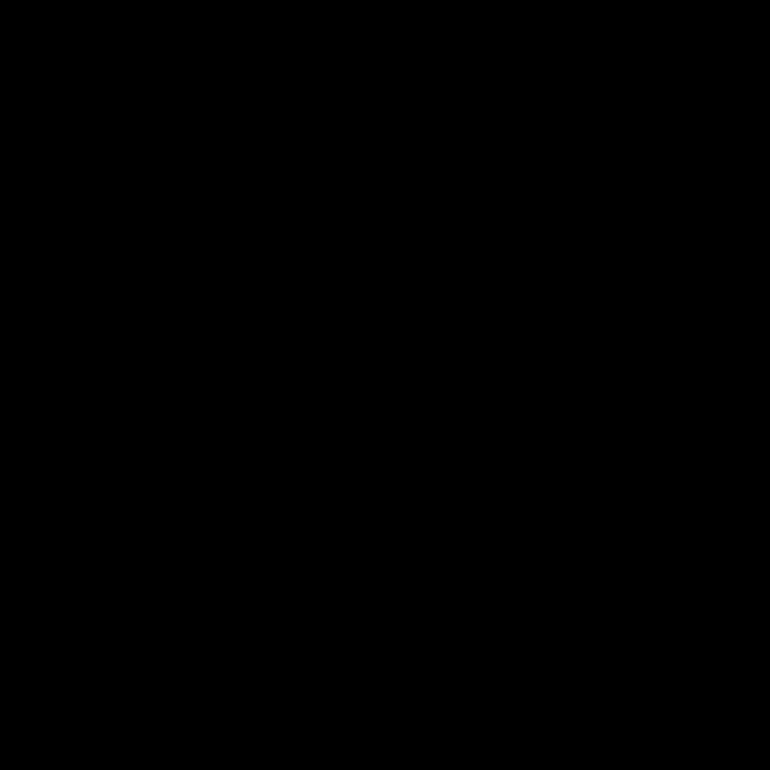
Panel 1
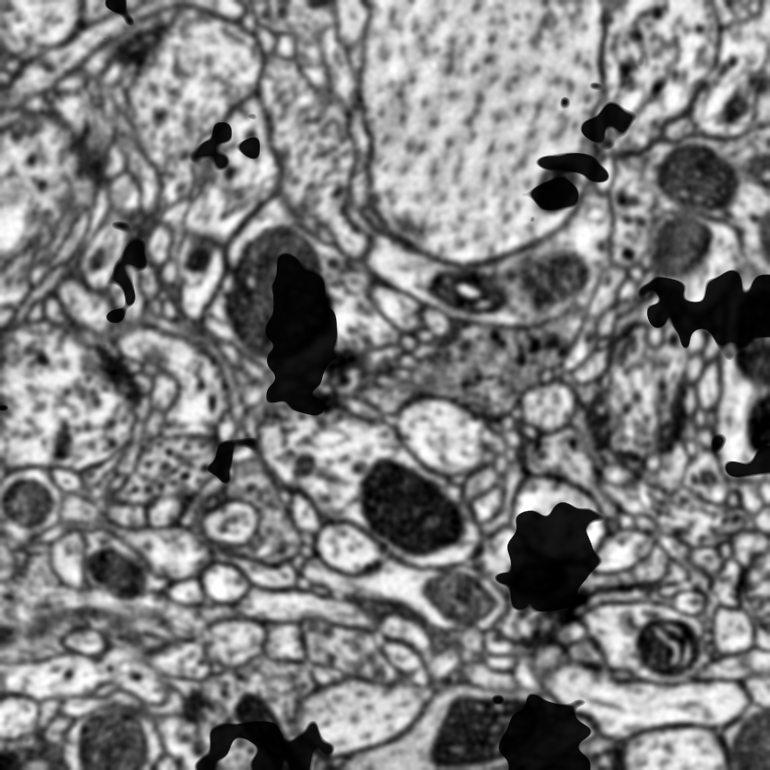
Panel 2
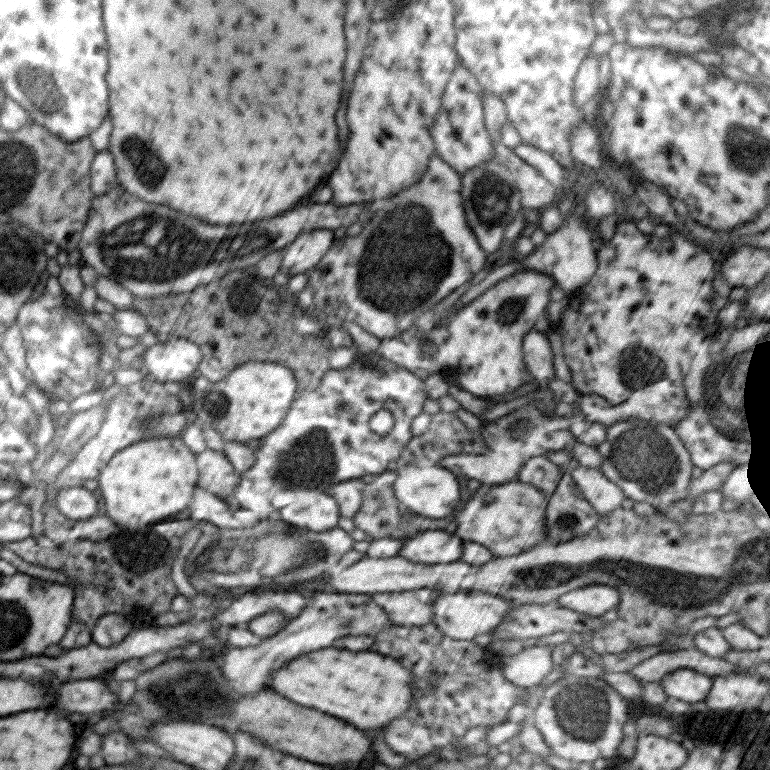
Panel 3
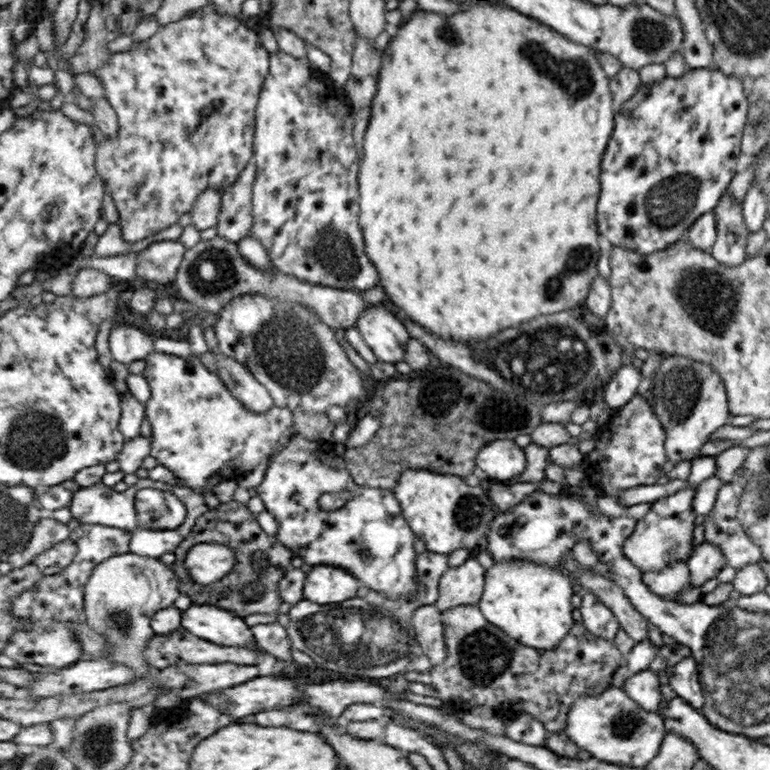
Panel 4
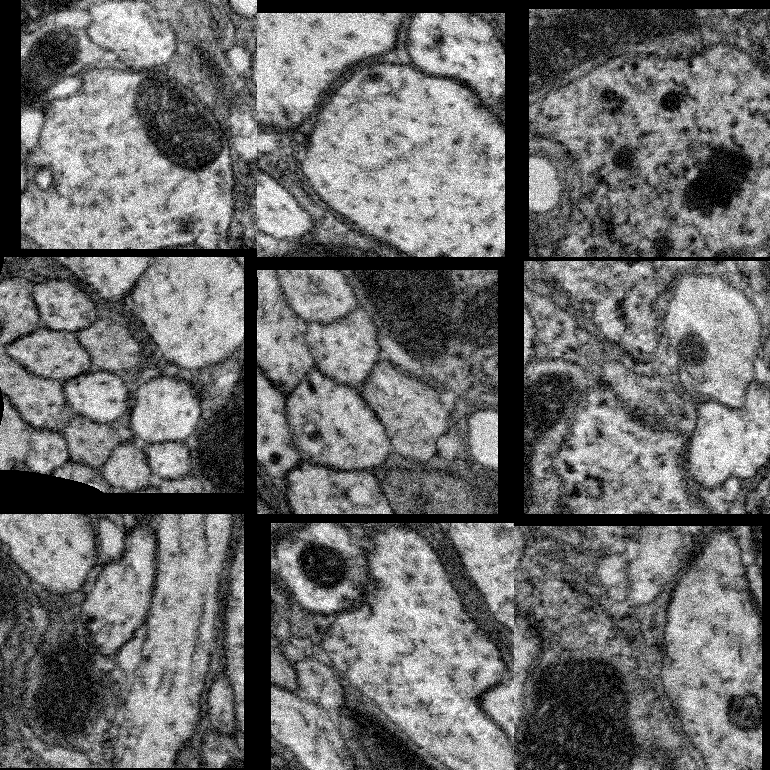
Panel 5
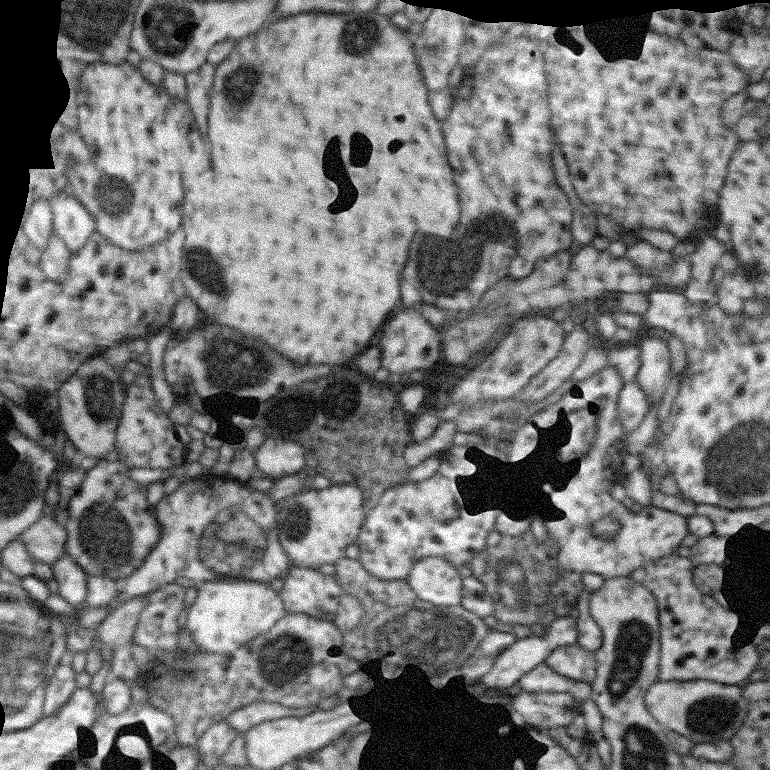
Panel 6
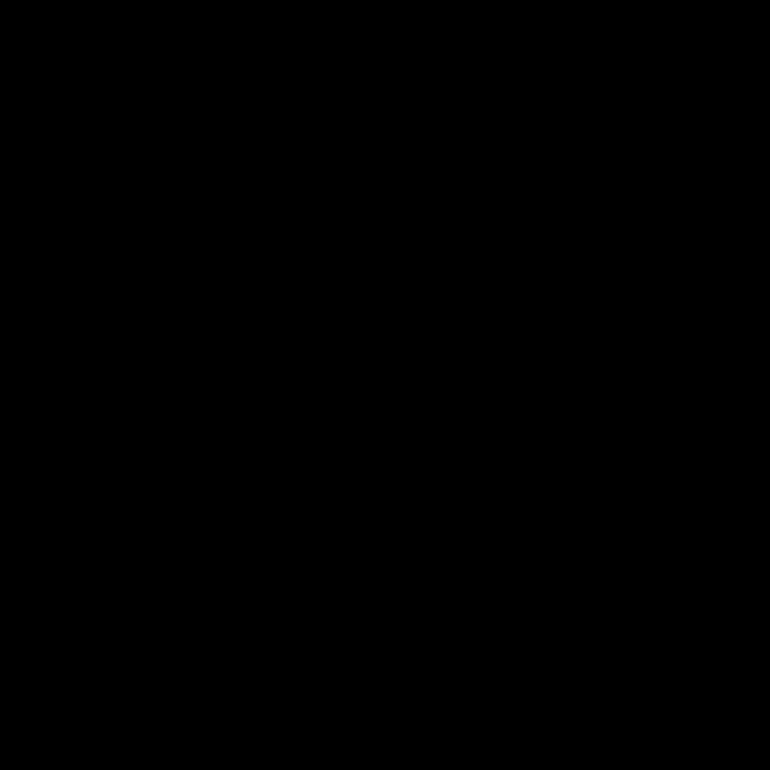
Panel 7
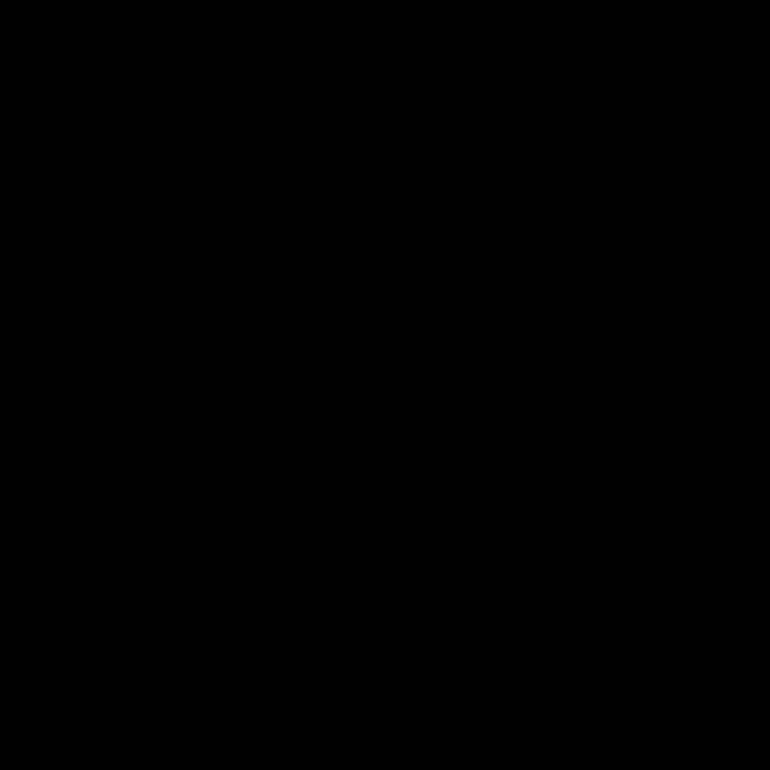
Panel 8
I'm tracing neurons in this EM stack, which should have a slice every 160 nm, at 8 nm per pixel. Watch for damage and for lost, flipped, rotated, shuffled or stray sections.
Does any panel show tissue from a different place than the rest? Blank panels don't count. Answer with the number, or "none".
5

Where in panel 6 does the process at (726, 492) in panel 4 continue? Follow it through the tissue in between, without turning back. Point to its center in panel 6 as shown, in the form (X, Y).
(46, 539)

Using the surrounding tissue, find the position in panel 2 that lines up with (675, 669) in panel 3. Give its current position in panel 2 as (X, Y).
(20, 710)

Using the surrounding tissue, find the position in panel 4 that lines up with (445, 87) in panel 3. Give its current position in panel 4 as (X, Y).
(261, 173)

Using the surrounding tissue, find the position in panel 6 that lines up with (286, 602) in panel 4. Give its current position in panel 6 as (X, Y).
(483, 608)

